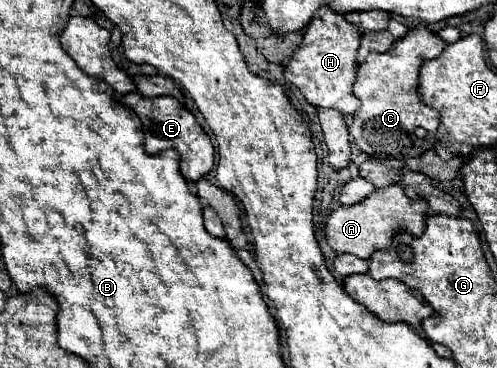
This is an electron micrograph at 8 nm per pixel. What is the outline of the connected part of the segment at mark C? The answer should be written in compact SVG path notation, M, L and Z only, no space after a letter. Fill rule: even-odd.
M419 27L411 29L403 39L397 39L387 53L369 53L357 69L353 83L353 95L361 101L361 107L353 115L349 135L353 143L367 155L377 159L411 159L423 155L435 139L441 123L439 111L423 105L417 95L419 67L423 61L435 59L443 51L445 43L431 31ZM415 129L427 129L425 139L415 137Z

